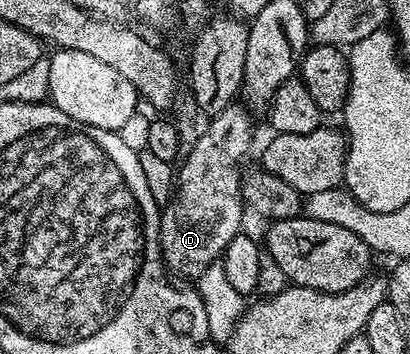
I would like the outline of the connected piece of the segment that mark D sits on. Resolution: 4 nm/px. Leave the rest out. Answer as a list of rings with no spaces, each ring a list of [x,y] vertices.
[[[232,104],[224,112],[213,115],[205,123],[194,145],[185,151],[186,163],[176,170],[176,185],[173,187],[169,202],[160,210],[160,232],[158,243],[162,249],[162,260],[171,275],[179,274],[182,280],[197,280],[204,271],[211,269],[221,259],[228,244],[243,229],[242,179],[240,167],[242,157],[250,150],[250,114],[242,104]]]

